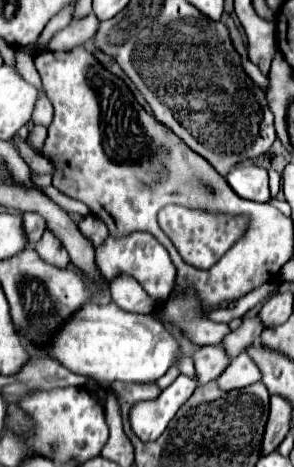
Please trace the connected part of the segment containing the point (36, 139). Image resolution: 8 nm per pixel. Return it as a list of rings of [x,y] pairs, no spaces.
[[[35,126],[33,130],[31,130],[31,134],[29,134],[29,142],[31,142],[31,146],[35,148],[35,150],[39,150],[41,152],[41,148],[43,148],[43,144],[45,144],[45,136],[47,136],[47,128],[43,128],[43,126]]]

